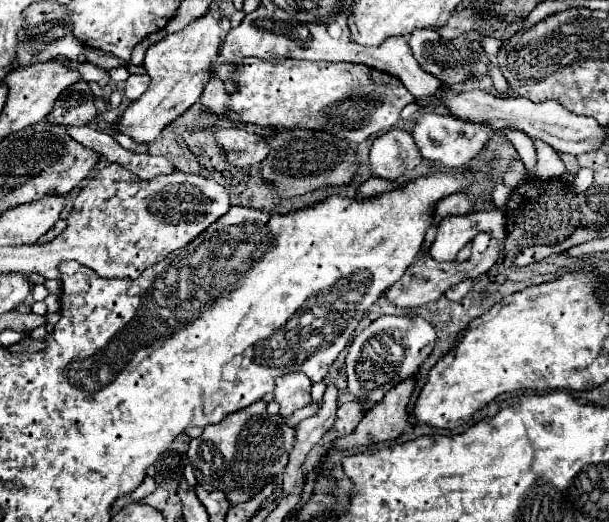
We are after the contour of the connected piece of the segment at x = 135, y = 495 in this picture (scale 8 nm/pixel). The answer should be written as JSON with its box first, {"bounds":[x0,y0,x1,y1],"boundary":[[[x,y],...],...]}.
{"bounds":[131,477,157,501],"boundary":[[[145,477],[145,481],[131,493],[131,499],[133,499],[133,501],[141,501],[143,497],[151,495],[155,489],[157,489],[157,483],[155,483],[151,477]]]}

